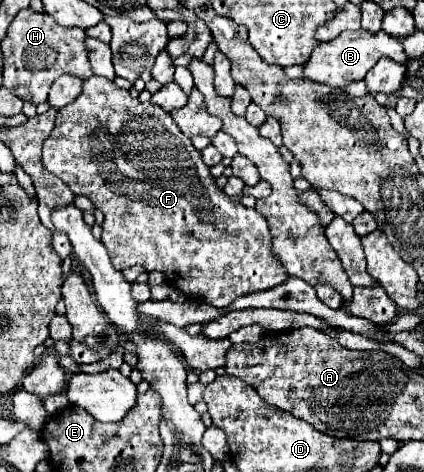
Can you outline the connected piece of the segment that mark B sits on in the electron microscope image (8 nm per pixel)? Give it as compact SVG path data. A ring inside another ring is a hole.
M364 29L344 31L332 41L318 43L318 47L312 51L310 59L304 65L304 77L310 81L318 81L318 83L326 83L326 85L344 89L348 83L352 83L356 79L364 79L366 73L372 69L372 65L376 65L376 61L384 55L392 57L394 61L406 61L402 43L396 41L396 37L386 35L384 31L378 31L378 33L370 33Z

